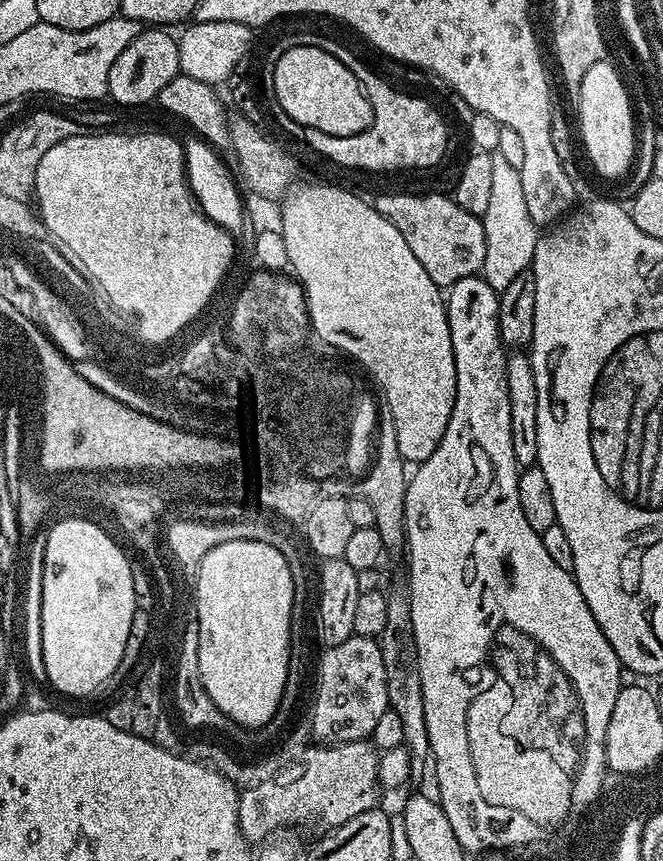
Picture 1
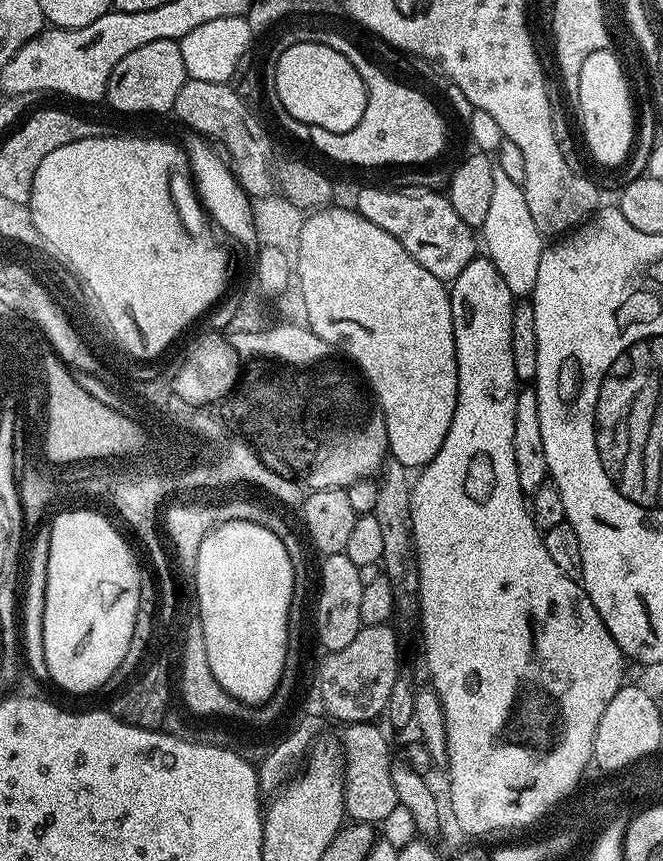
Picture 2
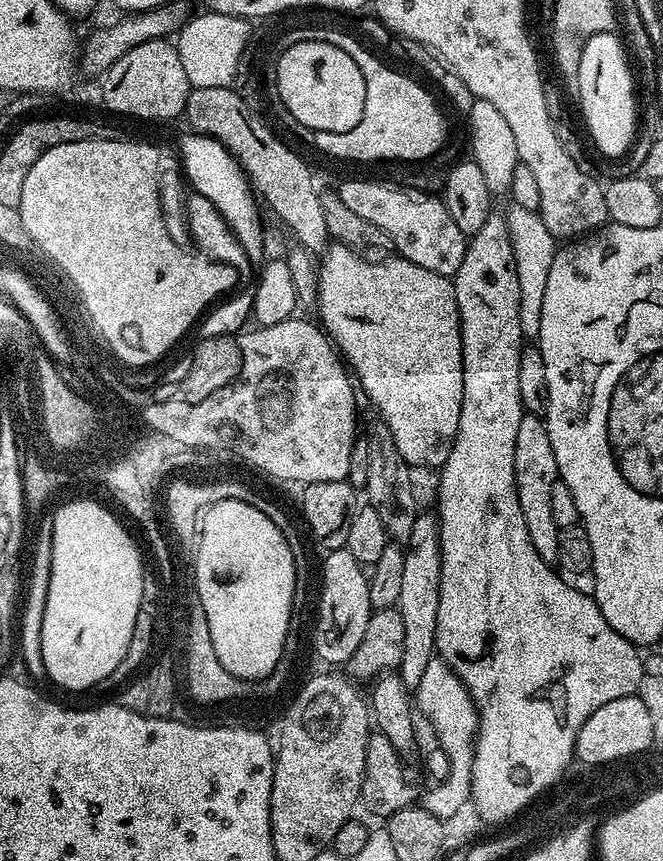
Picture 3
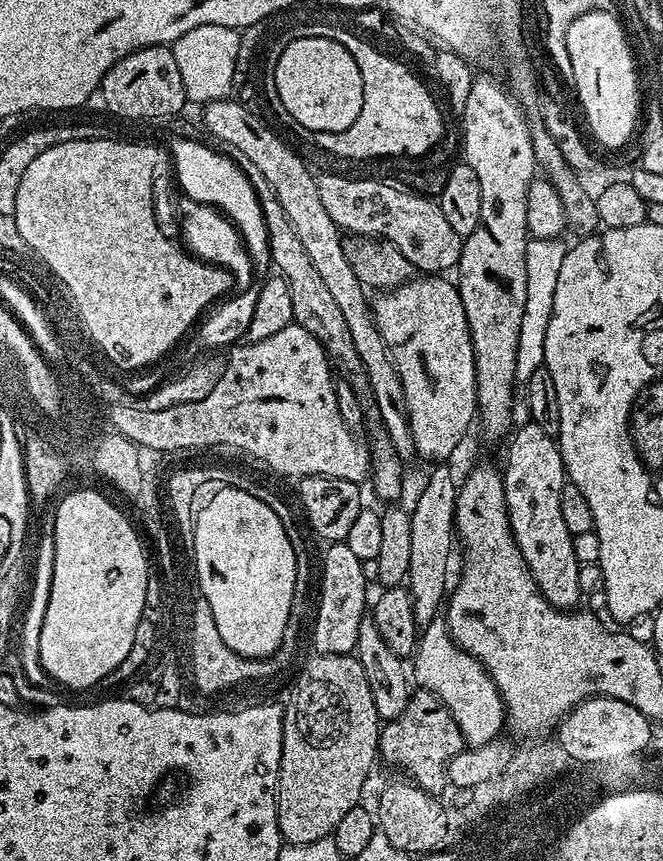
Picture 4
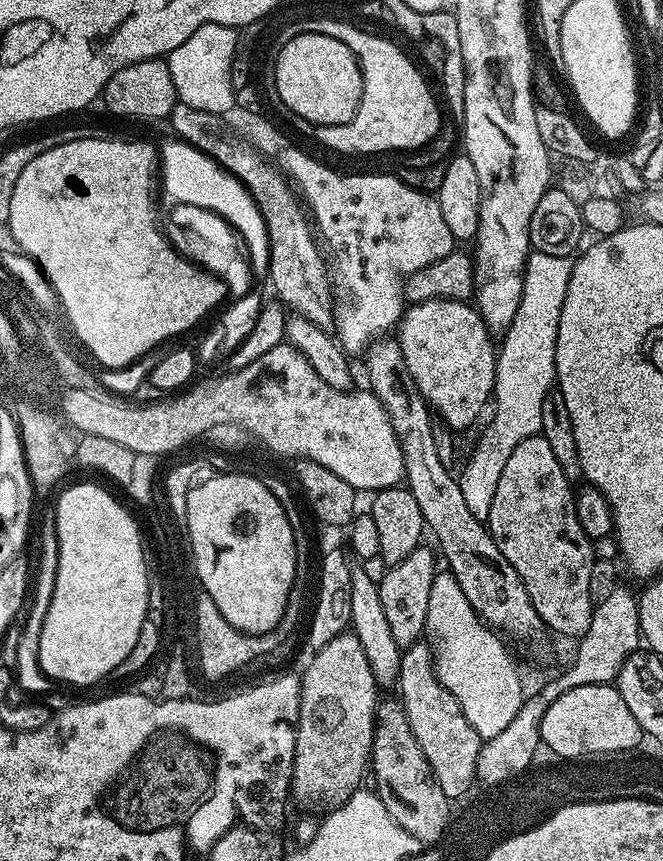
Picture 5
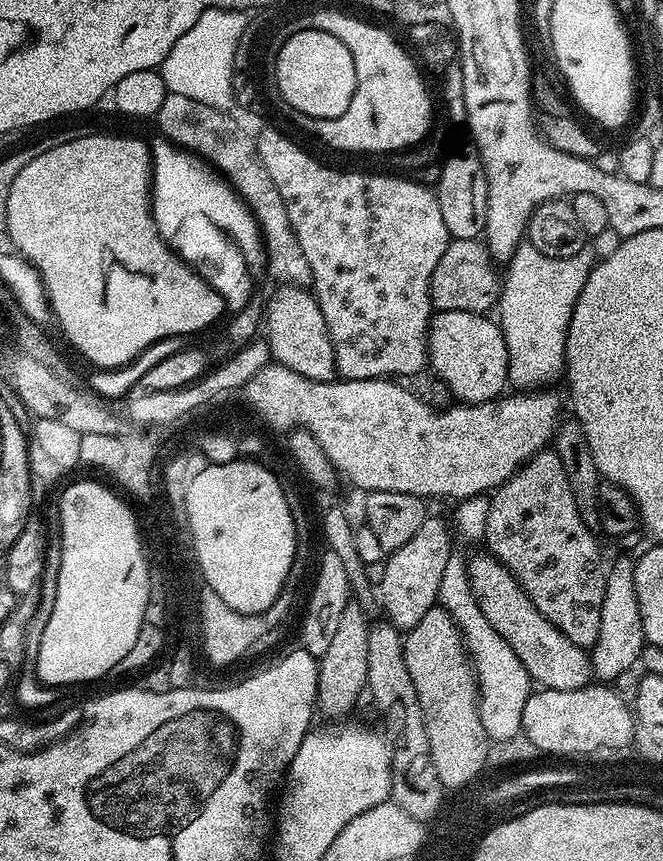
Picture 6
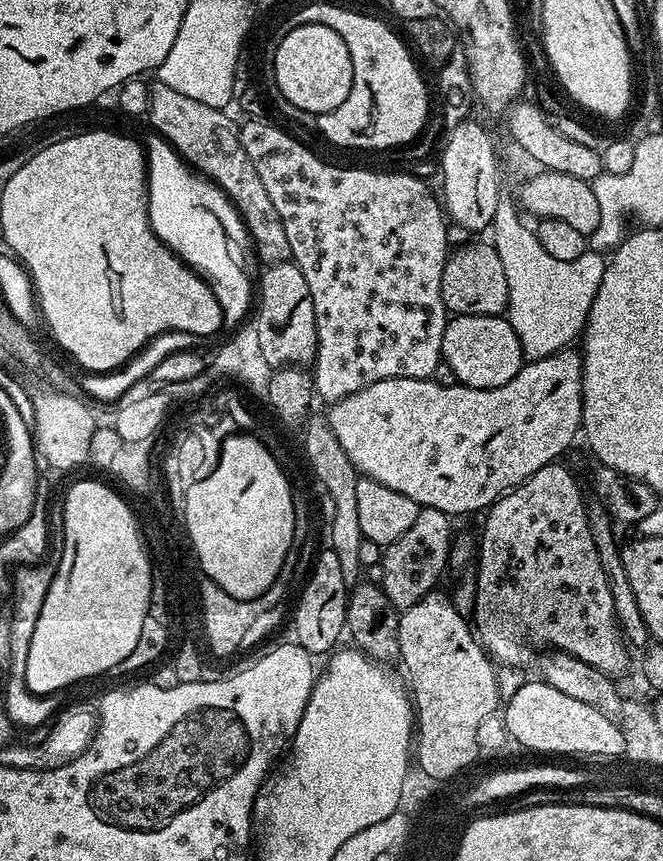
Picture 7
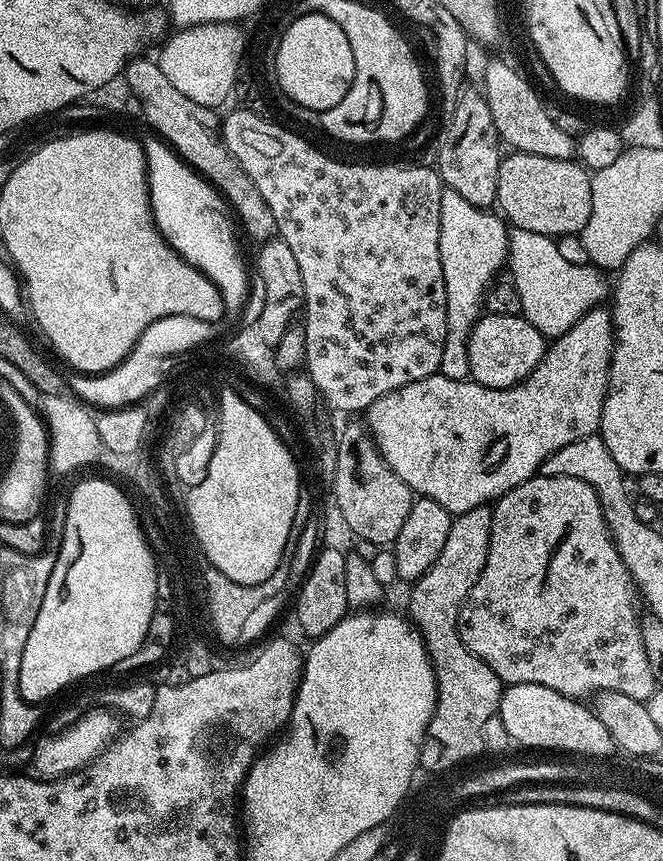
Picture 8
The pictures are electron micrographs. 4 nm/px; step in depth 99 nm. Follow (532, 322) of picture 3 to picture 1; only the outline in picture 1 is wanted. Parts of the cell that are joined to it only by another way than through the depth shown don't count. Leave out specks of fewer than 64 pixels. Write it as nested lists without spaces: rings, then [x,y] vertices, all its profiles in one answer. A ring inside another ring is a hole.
[[[493,155],[493,168],[490,170],[490,202],[483,216],[486,230],[486,258],[482,275],[496,293],[501,293],[517,278],[518,274],[531,269],[534,250],[538,239],[538,226],[526,210],[526,194],[522,194],[520,170],[510,166],[506,158]]]

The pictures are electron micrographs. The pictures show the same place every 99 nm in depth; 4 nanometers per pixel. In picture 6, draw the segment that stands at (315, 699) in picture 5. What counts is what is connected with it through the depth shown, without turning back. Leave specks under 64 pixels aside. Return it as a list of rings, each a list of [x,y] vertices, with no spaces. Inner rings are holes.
[[[350,598],[345,610],[342,610],[341,621],[338,622],[337,633],[333,635],[329,649],[326,650],[326,654],[319,657],[318,710],[328,718],[340,718],[346,715],[367,687],[366,657],[370,624],[369,621],[366,622],[364,612],[366,610],[362,603]]]

